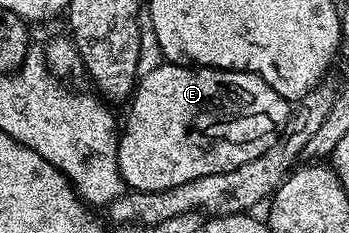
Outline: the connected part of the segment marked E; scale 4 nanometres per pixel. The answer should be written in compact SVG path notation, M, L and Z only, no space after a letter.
M163 62L156 70L141 77L137 81L129 104L130 113L127 114L126 124L124 120L124 127L118 137L118 169L124 178L127 189L139 192L159 192L168 190L172 186L184 186L184 182L192 182L196 178L208 174L236 170L236 166L244 166L244 162L252 162L252 158L260 158L264 154L264 150L268 150L268 146L272 146L272 142L276 142L280 130L284 130L292 107L291 101L276 94L276 90L272 90L272 86L268 86L268 82L264 82L264 78L260 78L256 72L233 72L227 68L203 68L177 62Z

